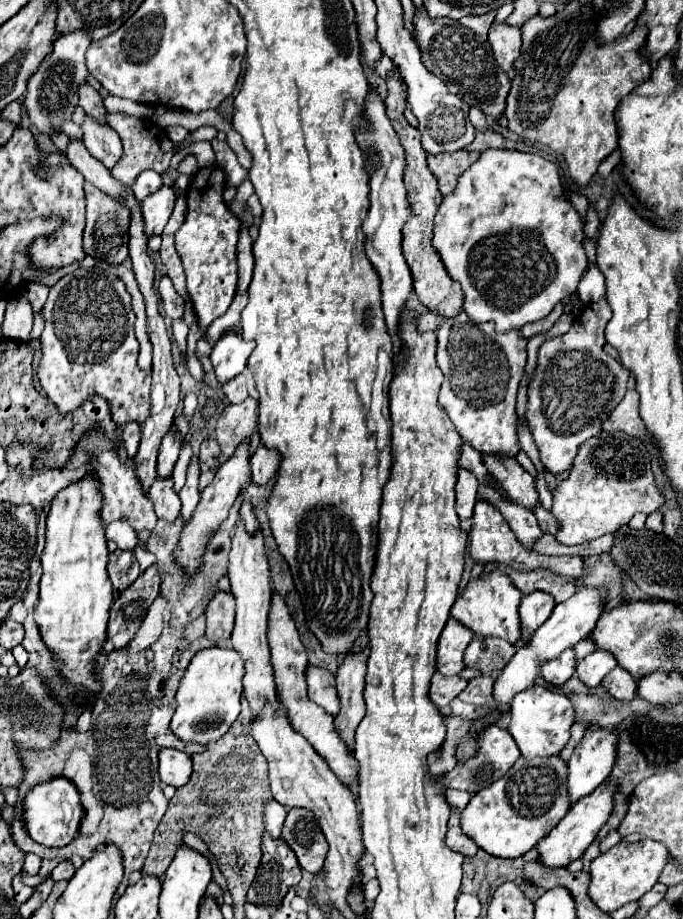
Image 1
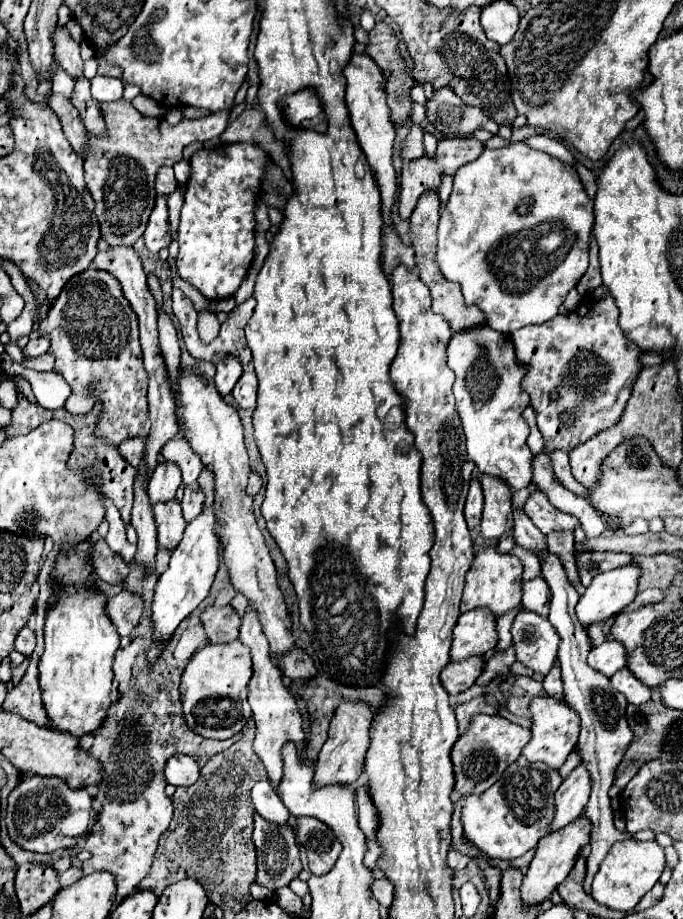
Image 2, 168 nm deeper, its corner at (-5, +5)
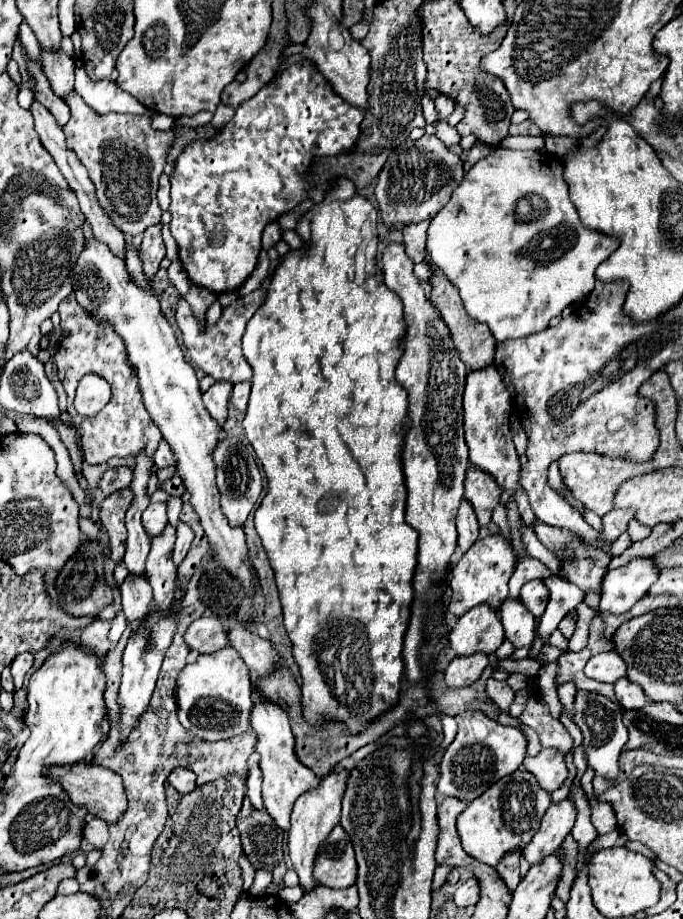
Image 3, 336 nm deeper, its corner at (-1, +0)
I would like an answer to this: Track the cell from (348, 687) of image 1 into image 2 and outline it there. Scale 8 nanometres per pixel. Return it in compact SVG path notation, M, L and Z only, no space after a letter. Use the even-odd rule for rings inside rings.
M343 702L335 710L331 724L329 724L329 736L323 744L319 758L317 758L317 770L315 770L315 784L327 786L327 784L353 784L363 774L363 756L367 752L367 740L369 740L369 724L371 724L371 708L361 702Z

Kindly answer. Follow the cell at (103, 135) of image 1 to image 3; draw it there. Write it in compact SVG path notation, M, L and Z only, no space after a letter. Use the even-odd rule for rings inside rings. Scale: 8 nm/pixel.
M41 49L41 69L49 79L53 91L63 97L73 91L73 71L75 63L65 51Z

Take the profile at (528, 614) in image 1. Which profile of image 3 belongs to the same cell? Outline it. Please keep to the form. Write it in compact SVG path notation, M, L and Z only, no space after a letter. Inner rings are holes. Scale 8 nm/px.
M539 579L525 583L525 585L521 587L521 601L523 601L523 605L539 619L539 617L543 615L545 607L547 607L547 601L549 601L545 583L539 581Z

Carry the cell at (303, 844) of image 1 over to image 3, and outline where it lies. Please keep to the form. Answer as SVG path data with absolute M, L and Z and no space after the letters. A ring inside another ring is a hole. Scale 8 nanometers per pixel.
M337 825L327 841L323 843L323 849L319 849L319 861L315 863L315 877L319 877L319 883L333 889L345 889L355 885L357 879L357 863L351 839L343 831L341 825Z

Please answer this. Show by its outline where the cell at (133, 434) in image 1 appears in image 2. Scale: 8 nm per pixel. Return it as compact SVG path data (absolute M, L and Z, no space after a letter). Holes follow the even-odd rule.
M129 438L129 440L123 440L119 444L119 452L121 456L129 462L129 464L139 464L141 456L143 456L143 448L145 448L145 440L143 438Z

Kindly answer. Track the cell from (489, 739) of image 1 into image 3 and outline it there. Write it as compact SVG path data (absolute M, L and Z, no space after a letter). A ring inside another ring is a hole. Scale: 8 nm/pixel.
M463 711L455 719L459 731L455 741L445 749L443 759L439 763L441 775L437 789L447 797L473 801L481 793L485 793L493 783L519 769L519 765L525 759L527 739L521 731L489 719L483 711Z

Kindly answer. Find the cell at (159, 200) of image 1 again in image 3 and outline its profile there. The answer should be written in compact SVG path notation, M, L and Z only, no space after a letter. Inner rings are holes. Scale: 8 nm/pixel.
M155 225L155 227L145 231L139 255L141 255L141 261L143 261L143 273L151 281L155 277L155 273L159 271L159 265L165 257L165 245L163 245L163 239L161 239L161 225Z

